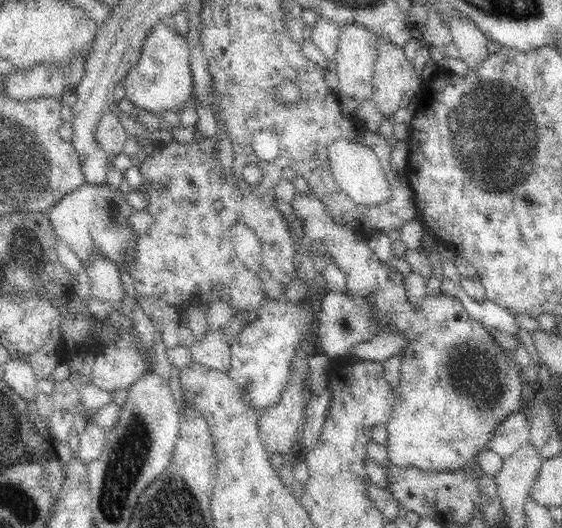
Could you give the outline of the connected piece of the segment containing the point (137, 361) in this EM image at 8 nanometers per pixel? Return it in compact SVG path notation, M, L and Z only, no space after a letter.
M125 330L119 341L102 348L95 359L90 383L105 391L128 388L147 372L146 362Z

